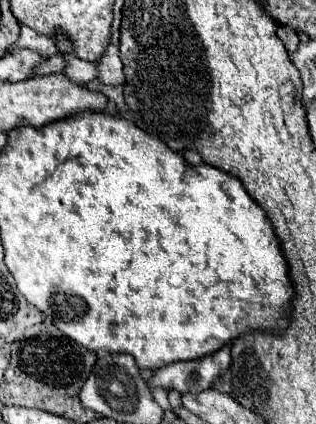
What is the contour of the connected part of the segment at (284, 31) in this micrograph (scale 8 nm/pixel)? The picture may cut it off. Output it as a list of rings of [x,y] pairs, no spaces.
[[[277,27],[277,37],[281,39],[281,43],[285,45],[287,53],[293,55],[297,51],[297,45],[299,45],[299,37],[297,33],[289,27]]]

